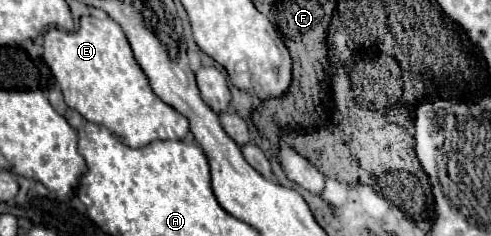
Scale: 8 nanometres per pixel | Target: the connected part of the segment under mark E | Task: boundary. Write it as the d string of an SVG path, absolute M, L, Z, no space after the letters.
M83 16L75 32L53 28L45 34L43 60L51 68L65 102L85 120L105 126L131 148L143 148L155 140L185 140L189 120L165 104L149 86L149 78L137 64L133 50L121 30L111 20Z

